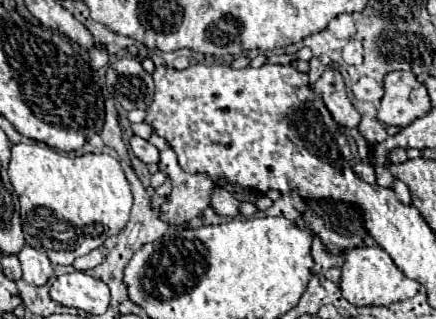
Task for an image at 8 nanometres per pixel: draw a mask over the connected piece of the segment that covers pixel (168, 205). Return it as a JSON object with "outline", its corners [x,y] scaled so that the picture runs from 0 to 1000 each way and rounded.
{"outline":[[[397,467],[369,473],[365,536],[374,536],[397,580],[392,611],[365,649],[369,687],[392,705],[424,705],[452,687],[479,649],[479,611],[493,574],[475,549],[433,549],[424,542],[406,502]]]}

